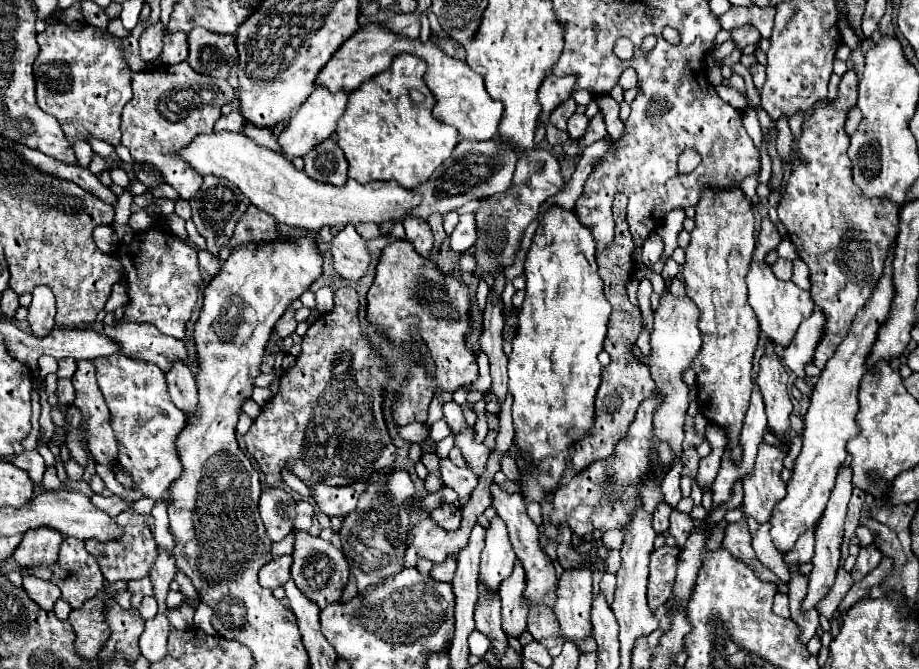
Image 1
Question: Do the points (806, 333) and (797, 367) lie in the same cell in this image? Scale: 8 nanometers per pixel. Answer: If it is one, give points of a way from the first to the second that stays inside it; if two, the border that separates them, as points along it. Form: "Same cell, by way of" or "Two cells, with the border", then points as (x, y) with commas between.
Same cell, by way of (803, 350)

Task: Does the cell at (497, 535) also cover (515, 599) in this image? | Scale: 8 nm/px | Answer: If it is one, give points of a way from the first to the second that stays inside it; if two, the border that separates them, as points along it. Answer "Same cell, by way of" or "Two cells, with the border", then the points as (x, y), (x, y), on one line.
Two cells, with the border (497, 594), (499, 591), (499, 586), (503, 583), (503, 580), (506, 580), (511, 575), (512, 569), (516, 566), (516, 561), (518, 561)

